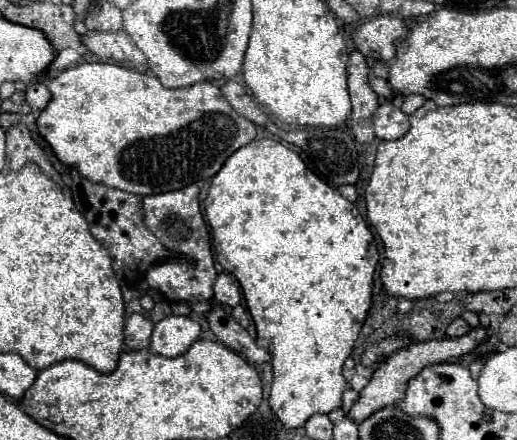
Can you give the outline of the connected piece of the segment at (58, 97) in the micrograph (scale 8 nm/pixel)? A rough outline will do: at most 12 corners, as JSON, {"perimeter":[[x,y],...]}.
{"perimeter":[[86,62],[36,124],[90,182],[212,178],[256,138],[212,82]]}

